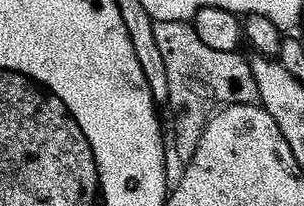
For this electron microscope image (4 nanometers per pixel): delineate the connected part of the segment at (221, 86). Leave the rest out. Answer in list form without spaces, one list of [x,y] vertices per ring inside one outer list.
[[[157,22],[154,29],[164,67],[168,69],[168,108],[174,111],[172,152],[182,162],[188,162],[196,154],[196,146],[200,146],[200,138],[204,138],[204,130],[215,112],[231,104],[259,103],[256,78],[247,57],[238,52],[211,50],[189,23]]]

